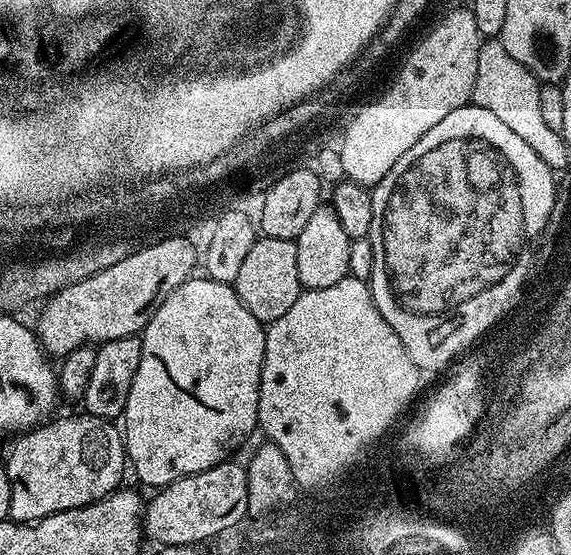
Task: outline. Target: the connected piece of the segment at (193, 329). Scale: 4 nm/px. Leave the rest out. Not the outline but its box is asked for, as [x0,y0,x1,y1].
[121,277,267,489]

